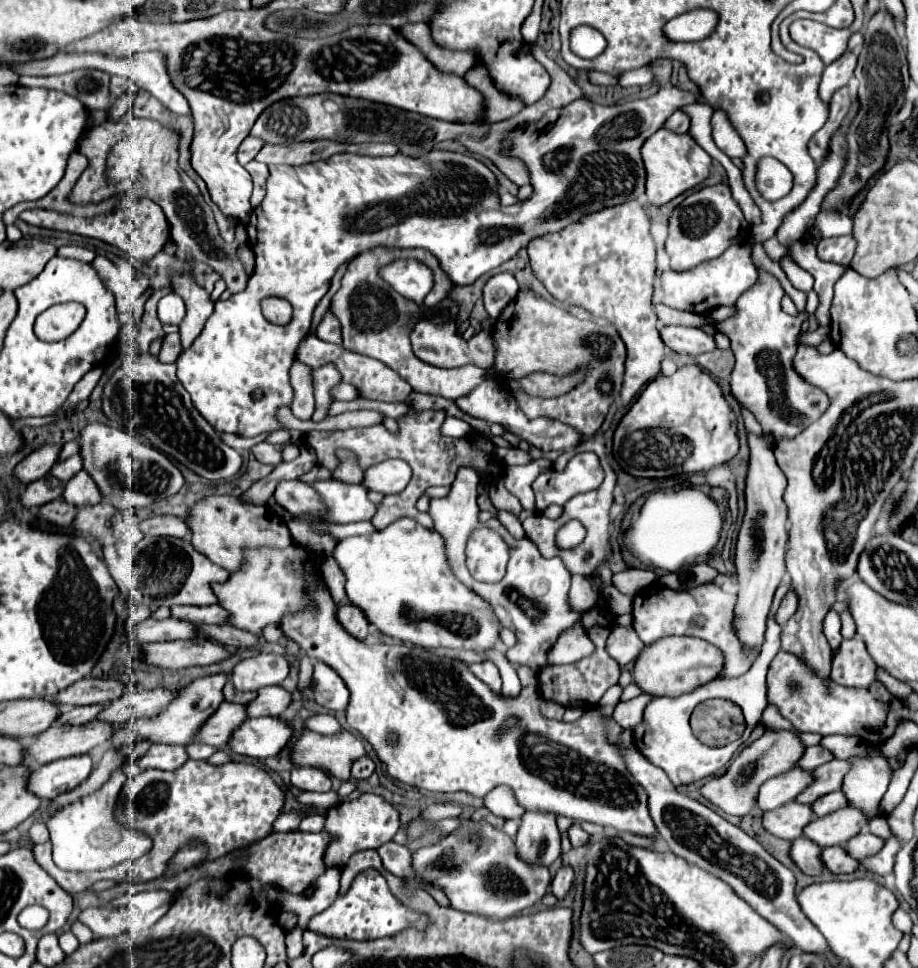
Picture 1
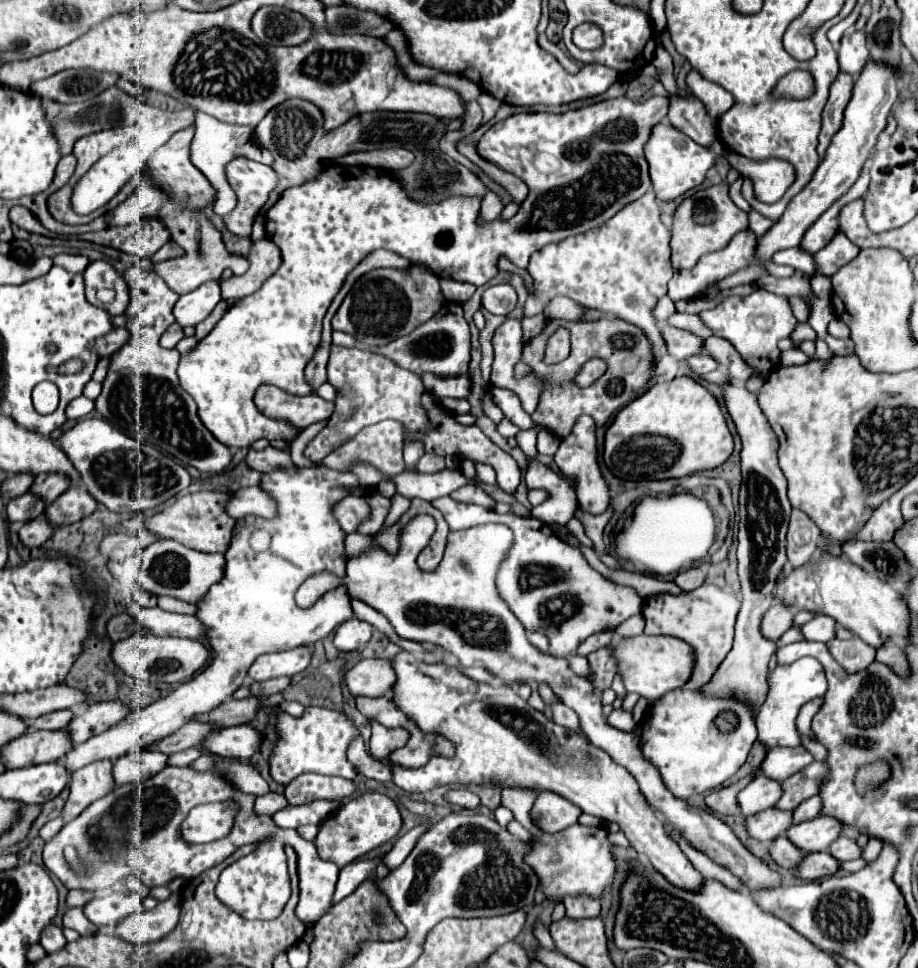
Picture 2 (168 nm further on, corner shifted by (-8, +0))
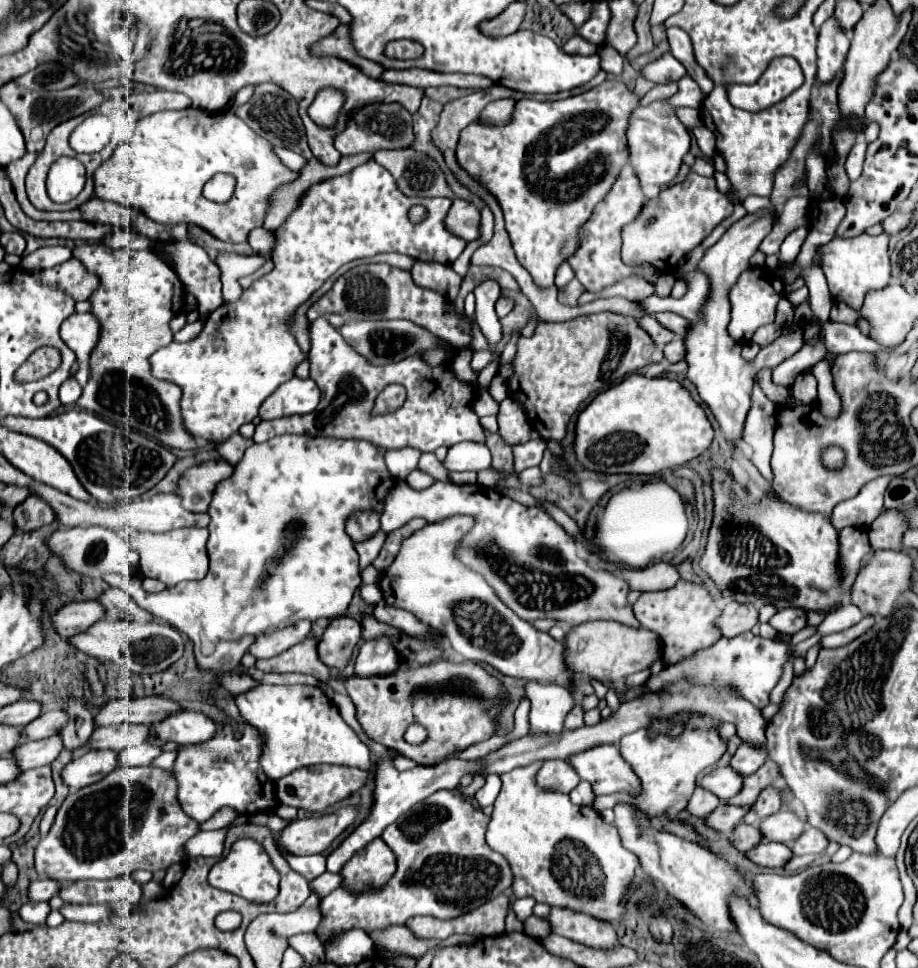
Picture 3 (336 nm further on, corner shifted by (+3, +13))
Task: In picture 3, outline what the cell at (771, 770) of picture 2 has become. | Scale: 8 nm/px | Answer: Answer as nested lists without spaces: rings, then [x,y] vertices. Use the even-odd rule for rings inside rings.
[[[742,743],[736,751],[736,755],[732,757],[730,761],[730,767],[736,769],[738,773],[742,773],[744,777],[746,775],[752,775],[756,769],[760,769],[760,765],[768,759],[768,751],[764,745],[748,745],[748,743]]]

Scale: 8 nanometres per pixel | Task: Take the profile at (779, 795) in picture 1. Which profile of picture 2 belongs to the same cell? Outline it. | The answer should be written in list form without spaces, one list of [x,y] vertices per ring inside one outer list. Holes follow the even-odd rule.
[[[757,774],[737,794],[739,810],[743,816],[751,816],[771,808],[775,804],[775,798],[779,798],[779,782],[771,782],[769,778],[763,778],[763,774]]]

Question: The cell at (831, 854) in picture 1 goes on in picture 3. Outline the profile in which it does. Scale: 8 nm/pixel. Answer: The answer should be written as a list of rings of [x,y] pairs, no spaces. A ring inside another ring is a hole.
[[[764,841],[762,845],[748,851],[746,857],[752,859],[756,865],[762,865],[768,869],[782,869],[792,859],[792,849],[788,845]]]

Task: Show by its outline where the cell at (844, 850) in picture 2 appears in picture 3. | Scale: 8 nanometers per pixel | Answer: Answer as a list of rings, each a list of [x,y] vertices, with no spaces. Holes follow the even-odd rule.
[[[808,827],[808,829],[792,843],[794,855],[822,853],[826,847],[828,847],[828,839],[826,839],[824,833],[820,833],[820,829],[816,829],[816,827]]]

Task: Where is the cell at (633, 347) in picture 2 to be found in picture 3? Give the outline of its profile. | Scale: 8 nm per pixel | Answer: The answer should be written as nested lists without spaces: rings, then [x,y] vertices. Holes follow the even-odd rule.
[[[618,313],[582,315],[564,323],[538,323],[530,339],[520,337],[514,357],[514,375],[508,379],[510,397],[518,399],[528,415],[528,423],[542,439],[562,441],[568,419],[588,401],[596,389],[606,391],[626,375],[650,363],[664,361],[656,343],[640,329],[638,319]]]

